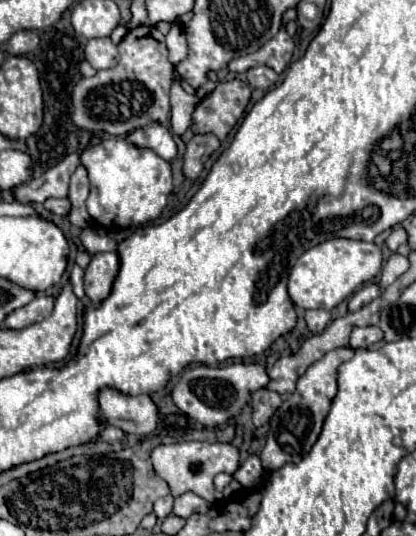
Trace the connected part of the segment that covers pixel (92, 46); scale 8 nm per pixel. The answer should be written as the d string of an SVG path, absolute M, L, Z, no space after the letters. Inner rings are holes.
M110 37L90 39L84 47L84 53L86 53L86 61L94 69L108 69L118 63L118 49Z

